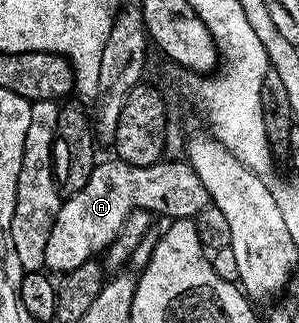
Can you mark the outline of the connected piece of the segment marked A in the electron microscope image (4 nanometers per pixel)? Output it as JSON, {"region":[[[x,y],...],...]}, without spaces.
{"region":[[[121,160],[113,161],[99,161],[92,176],[88,176],[88,184],[84,184],[80,192],[69,195],[58,209],[52,232],[48,232],[48,248],[44,248],[44,267],[47,271],[58,270],[59,275],[64,275],[72,268],[80,268],[80,264],[97,259],[116,240],[121,229],[127,226],[130,214],[134,211],[149,211],[154,216],[196,216],[211,205],[210,193],[200,182],[200,176],[196,176],[196,172],[190,167],[189,161],[163,160],[151,166],[133,166]]]}

